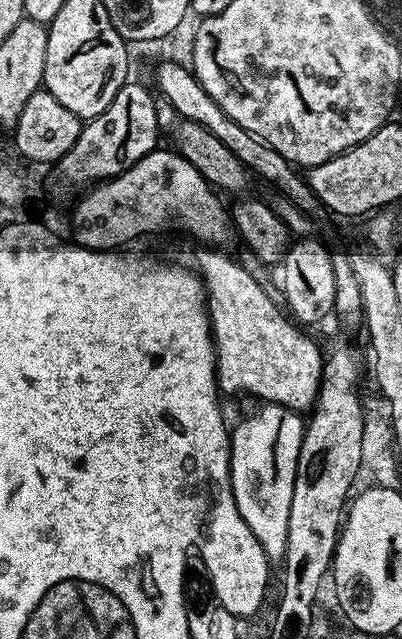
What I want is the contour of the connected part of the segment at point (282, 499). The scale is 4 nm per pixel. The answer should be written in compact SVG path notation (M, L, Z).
M263 404L260 407L244 422L236 426L234 423L230 431L231 491L241 520L249 524L249 532L257 536L268 560L279 564L286 554L291 498L305 422L296 411L283 406Z

